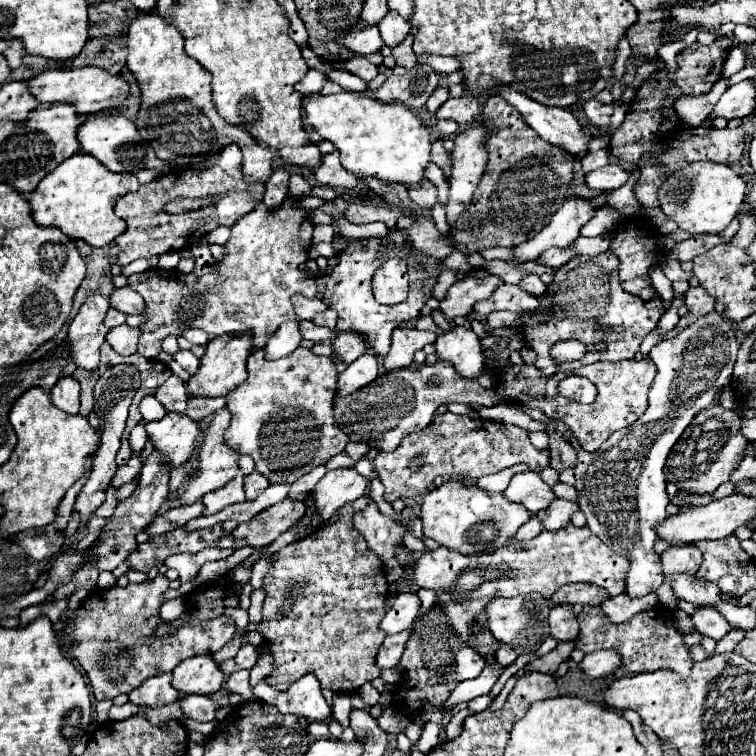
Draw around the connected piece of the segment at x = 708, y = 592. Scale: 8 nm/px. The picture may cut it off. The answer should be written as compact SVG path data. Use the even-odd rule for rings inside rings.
M689 574L673 576L669 582L671 582L677 598L683 598L685 602L691 602L695 606L715 606L715 604L723 602L721 590L713 582L703 582Z

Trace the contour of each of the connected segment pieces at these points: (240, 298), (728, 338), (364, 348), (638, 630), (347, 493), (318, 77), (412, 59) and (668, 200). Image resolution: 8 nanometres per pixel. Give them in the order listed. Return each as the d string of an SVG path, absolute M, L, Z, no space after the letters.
M287 196L281 206L271 210L261 200L255 210L239 218L225 244L225 258L207 276L197 278L161 268L129 276L129 286L145 300L147 322L141 324L139 352L149 360L157 358L161 340L167 334L181 334L181 328L201 328L213 336L251 332L253 348L263 348L281 322L297 320L291 296L301 292L313 298L317 288L315 282L303 282L307 274L299 270L307 260L315 224L309 218L309 210L297 208L295 202L293 196Z
M717 310L701 316L697 322L681 330L673 340L663 340L659 342L651 352L651 360L657 366L657 376L649 388L649 408L645 414L627 426L625 430L613 432L599 450L595 452L585 452L579 450L577 466L575 466L575 490L579 494L579 506L583 514L587 516L587 526L593 534L597 534L603 542L609 542L613 552L629 560L629 570L625 574L627 582L627 596L631 598L641 598L649 592L655 592L661 582L661 564L659 564L659 554L653 550L653 544L657 540L655 526L661 524L667 518L667 504L669 496L665 490L665 474L663 466L665 460L673 448L673 444L679 440L683 430L689 426L691 418L697 416L703 408L713 404L715 396L719 390L731 382L733 376L733 366L737 360L737 334L733 330L733 322L729 322L723 314Z
M339 332L333 342L333 352L339 354L347 364L357 360L357 356L369 352L369 344L365 342L363 334L357 332Z
M583 606L583 612L577 616L579 618L579 640L577 648L587 652L595 652L601 648L613 648L623 656L623 668L631 674L641 674L641 672L655 672L655 670L675 670L681 676L687 676L693 660L689 656L689 648L683 644L683 636L675 630L673 626L673 612L665 606L657 606L647 612L635 614L631 620L623 624L613 624L597 610L597 606Z
M355 468L327 470L327 474L317 482L313 490L315 506L321 510L323 518L313 516L313 526L327 522L337 508L347 502L361 498L367 490L367 478L363 478Z
M309 70L305 74L305 78L301 82L297 82L294 88L301 94L317 94L317 92L321 92L323 84L325 84L325 74L319 70Z
M409 34L409 36L405 38L405 42L401 42L401 44L397 44L397 46L393 48L393 58L395 58L395 62L397 62L399 66L413 68L413 66L421 60L421 56L417 56L417 54L411 50L411 42L413 42L413 36Z
M693 162L685 166L667 176L657 192L665 216L689 234L719 234L747 200L745 194L747 182L731 166L717 162Z

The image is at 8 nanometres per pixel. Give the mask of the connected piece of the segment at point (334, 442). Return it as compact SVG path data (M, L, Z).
M299 346L293 354L269 362L265 350L253 350L247 370L249 378L227 396L231 426L225 432L225 442L239 454L249 454L271 484L291 484L345 448L349 436L333 418L337 370L331 358L315 356Z

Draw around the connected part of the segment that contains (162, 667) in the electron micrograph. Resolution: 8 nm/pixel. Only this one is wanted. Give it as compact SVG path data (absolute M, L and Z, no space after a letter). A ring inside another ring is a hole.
M163 574L155 580L129 584L125 588L95 588L79 606L75 620L67 622L61 634L67 634L67 640L71 640L69 646L75 646L71 654L87 672L97 700L115 698L123 692L129 694L143 680L171 672L181 660L197 654L211 656L233 640L235 624L231 618L223 620L223 616L197 626L183 626L165 638L155 638L153 628L161 622L159 606L163 604L163 592L167 588L169 580Z

